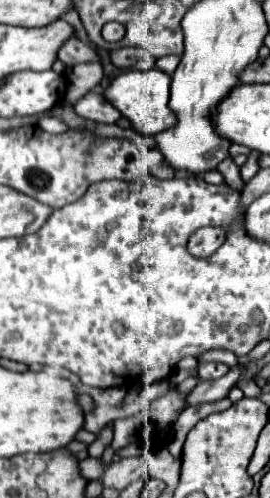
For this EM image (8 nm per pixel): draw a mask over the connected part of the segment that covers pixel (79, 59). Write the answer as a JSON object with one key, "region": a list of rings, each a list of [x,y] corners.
{"region":[[[71,38],[63,44],[63,48],[59,50],[59,60],[69,66],[83,64],[83,62],[101,62],[97,50],[79,38]]]}

